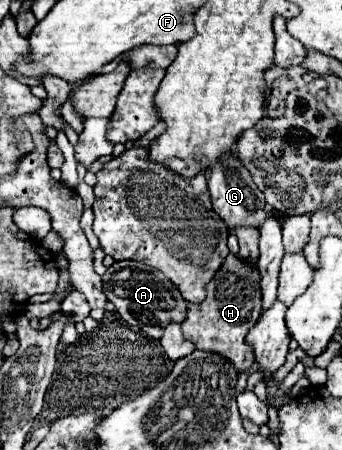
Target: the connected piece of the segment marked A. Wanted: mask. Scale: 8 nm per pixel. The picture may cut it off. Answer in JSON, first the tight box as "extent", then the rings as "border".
{"extent":[102,264,188,340],"border":[[[142,264],[138,268],[122,268],[122,270],[108,268],[106,274],[102,276],[102,280],[104,280],[104,294],[106,294],[108,302],[112,302],[116,306],[116,312],[120,314],[120,318],[128,326],[142,330],[152,340],[160,340],[164,328],[170,322],[186,320],[188,302],[182,298],[178,288],[162,272],[158,272],[150,266]]]}

